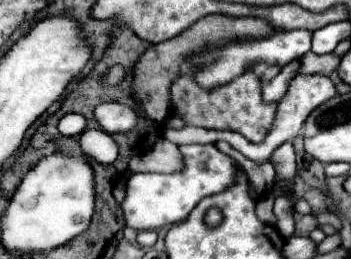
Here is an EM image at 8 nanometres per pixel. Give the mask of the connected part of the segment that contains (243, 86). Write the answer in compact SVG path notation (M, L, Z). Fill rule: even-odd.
M188 67L172 85L172 111L186 119L188 125L206 129L232 129L244 135L250 143L260 143L268 135L272 121L276 117L276 103L266 103L262 99L262 79L254 69L246 69L236 81L220 85L220 89L200 89L192 73L198 67Z

